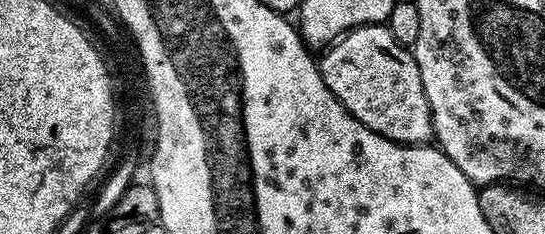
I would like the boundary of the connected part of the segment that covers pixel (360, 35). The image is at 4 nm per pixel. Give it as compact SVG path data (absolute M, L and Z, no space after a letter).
M386 25L356 26L322 54L323 58L318 59L319 71L329 92L365 128L403 146L421 146L432 141L435 129L417 60L408 47L393 40Z

